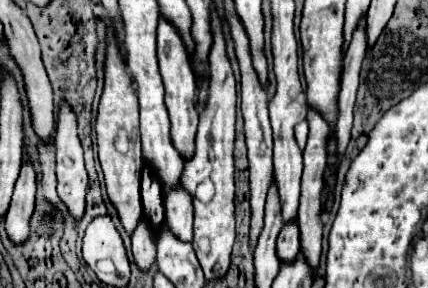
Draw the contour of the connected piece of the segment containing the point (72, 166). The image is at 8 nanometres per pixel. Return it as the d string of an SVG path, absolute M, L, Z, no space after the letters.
M60 101L58 105L58 119L56 119L56 133L54 133L54 145L56 145L56 177L58 177L58 197L68 207L68 213L78 223L86 209L86 187L88 187L88 173L84 169L82 159L82 145L76 131L76 113L68 105L68 101Z

